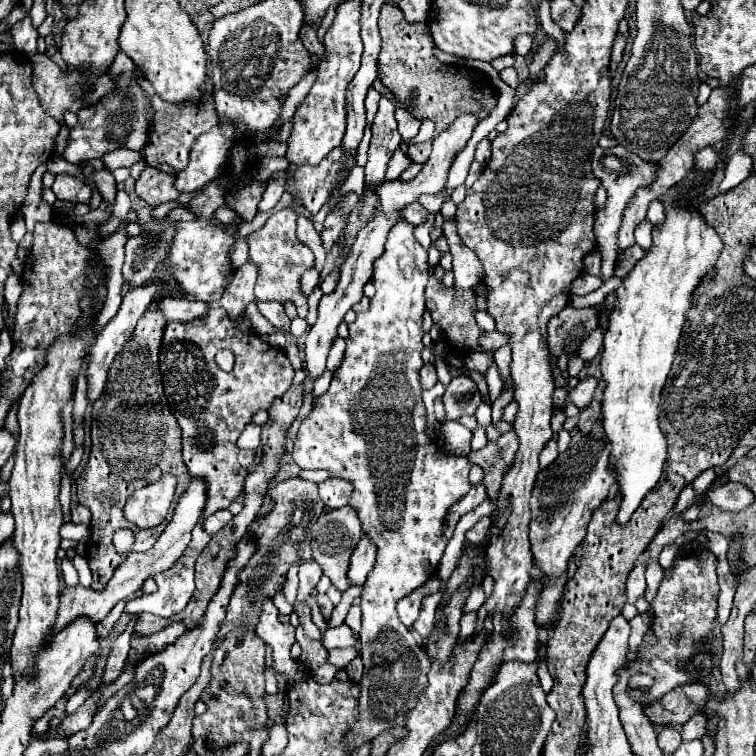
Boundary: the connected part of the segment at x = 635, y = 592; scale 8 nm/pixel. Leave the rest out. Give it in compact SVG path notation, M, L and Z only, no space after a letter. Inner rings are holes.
M637 562L627 578L627 600L635 602L645 592L645 564Z

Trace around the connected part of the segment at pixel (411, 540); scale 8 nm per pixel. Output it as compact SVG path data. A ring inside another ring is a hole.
M399 220L389 236L387 236L387 244L385 244L385 252L383 256L379 256L375 260L375 270L373 270L373 284L377 288L373 300L371 300L371 308L367 312L361 312L357 314L357 320L353 324L349 324L349 336L347 336L347 350L345 350L345 358L343 358L343 364L339 366L339 370L335 370L333 374L333 380L331 380L331 386L329 390L315 400L315 406L309 414L309 418L299 426L299 434L297 434L297 440L295 440L295 448L293 448L293 460L299 468L303 470L329 470L333 476L337 478L343 478L343 480L349 480L353 482L355 490L351 494L351 500L349 500L349 506L353 506L359 514L359 520L363 524L363 532L377 544L377 560L375 560L375 566L373 570L369 572L367 576L367 582L363 584L363 594L361 594L361 610L363 610L363 628L359 632L359 650L361 650L361 660L363 660L363 678L359 682L361 686L361 694L359 694L359 718L357 722L353 724L353 728L345 734L343 738L343 744L345 744L345 750L349 754L353 754L359 746L371 742L375 736L379 736L381 732L387 732L387 730L393 730L395 726L405 726L407 722L407 716L409 712L415 708L415 704L419 702L419 698L423 696L425 688L427 688L427 672L431 668L431 660L425 652L425 648L421 648L417 644L417 638L413 632L409 632L407 626L401 624L399 616L397 616L397 610L395 610L395 604L411 594L415 588L419 588L421 584L425 584L427 578L431 578L435 574L435 568L443 556L443 550L445 550L445 544L447 544L447 538L443 538L443 518L449 510L449 506L453 506L457 500L461 500L469 488L471 488L471 482L469 482L469 470L471 470L471 462L467 458L461 458L461 456L445 456L439 452L439 448L427 438L425 434L425 406L421 402L421 388L419 388L419 368L423 366L423 360L421 360L421 350L423 350L423 344L421 344L421 338L423 338L423 330L421 330L421 324L423 324L423 312L425 312L425 286L427 286L427 280L429 280L429 262L427 262L427 250L415 240L413 236L413 230L415 226L405 222L405 220Z

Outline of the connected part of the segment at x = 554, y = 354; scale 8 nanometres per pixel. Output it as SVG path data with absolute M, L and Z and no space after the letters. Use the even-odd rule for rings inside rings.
M565 308L559 312L559 316L553 316L547 324L547 344L549 344L549 356L551 360L557 360L563 352L567 352L569 358L577 358L577 350L583 344L583 340L599 326L597 320L597 308Z

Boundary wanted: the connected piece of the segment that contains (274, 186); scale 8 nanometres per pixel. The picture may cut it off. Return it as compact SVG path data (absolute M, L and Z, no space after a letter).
M281 170L273 173L267 188L265 188L265 194L263 194L263 198L261 198L259 206L257 206L257 212L273 210L273 206L279 202L285 188L287 188L287 174L285 174L285 171Z

